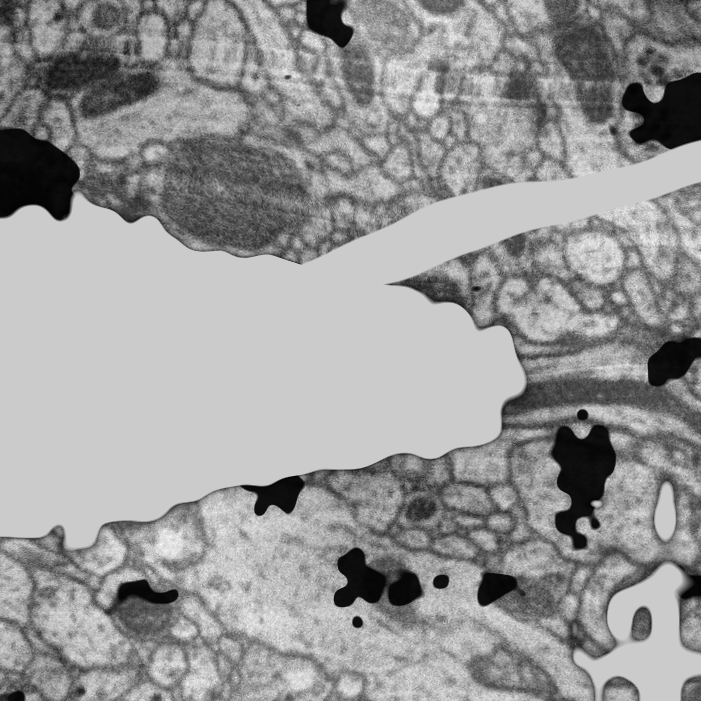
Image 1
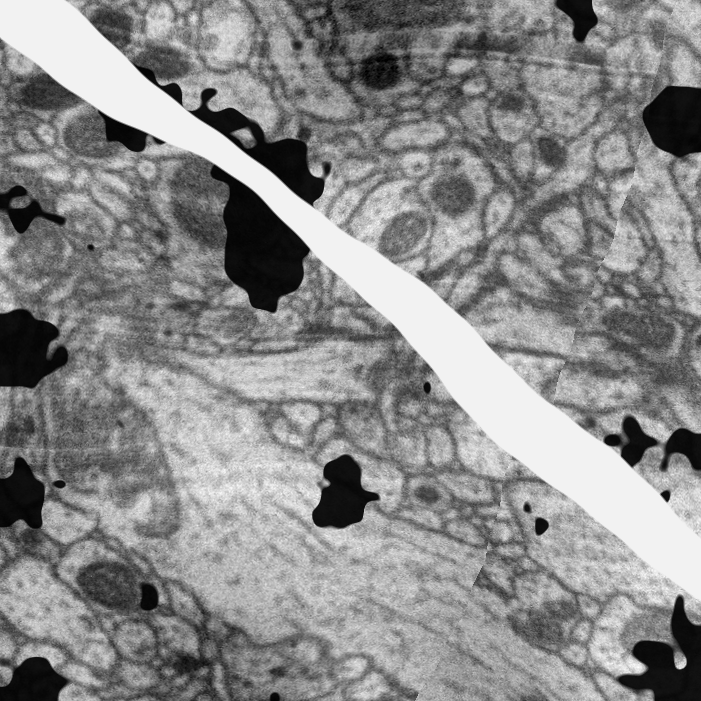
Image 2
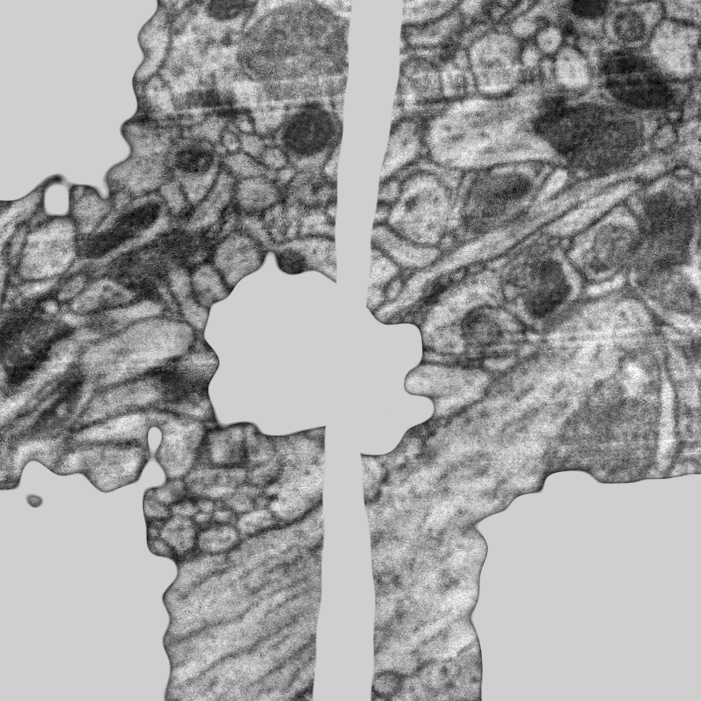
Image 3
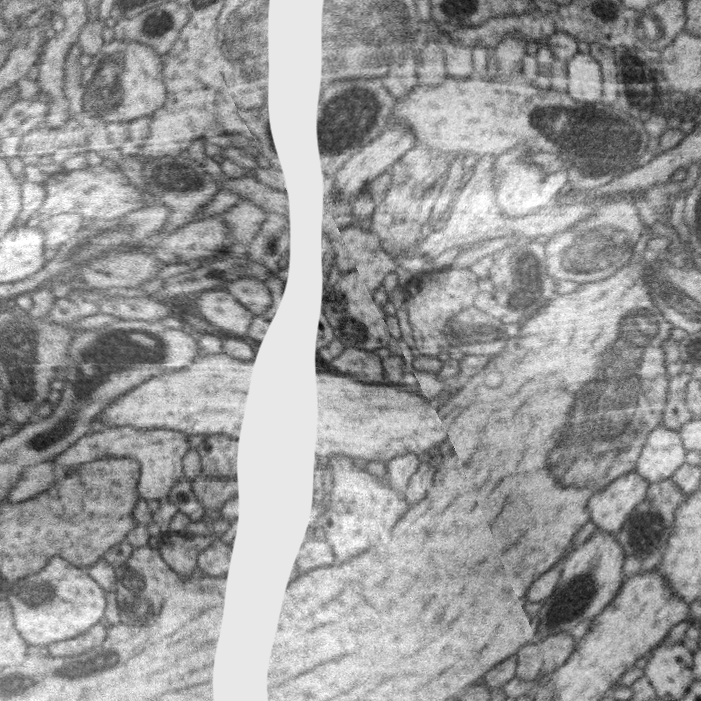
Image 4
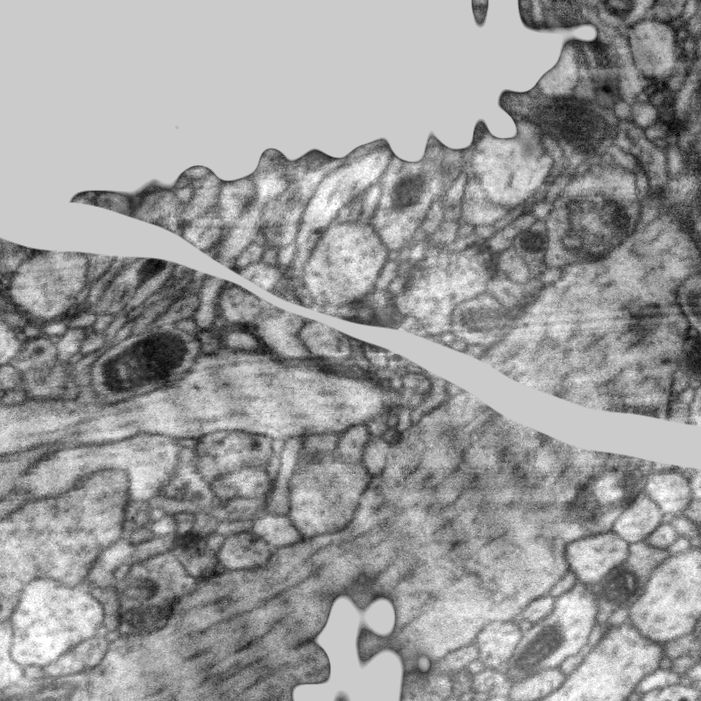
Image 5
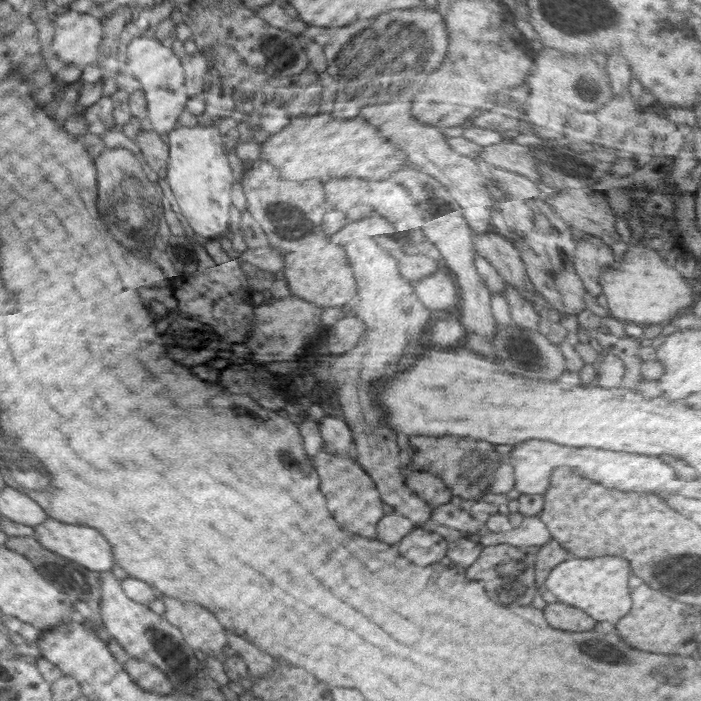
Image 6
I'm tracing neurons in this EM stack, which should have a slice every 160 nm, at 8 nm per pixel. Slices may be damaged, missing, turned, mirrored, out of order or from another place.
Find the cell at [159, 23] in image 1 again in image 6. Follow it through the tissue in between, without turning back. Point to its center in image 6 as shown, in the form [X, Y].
[158, 71]

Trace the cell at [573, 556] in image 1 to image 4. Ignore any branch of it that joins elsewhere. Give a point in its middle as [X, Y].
[83, 519]

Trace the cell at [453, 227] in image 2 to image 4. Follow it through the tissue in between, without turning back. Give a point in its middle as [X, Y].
[252, 294]

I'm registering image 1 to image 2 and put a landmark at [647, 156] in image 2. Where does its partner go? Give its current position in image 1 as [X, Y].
[602, 141]

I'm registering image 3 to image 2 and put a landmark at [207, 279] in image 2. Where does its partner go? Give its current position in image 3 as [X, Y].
[516, 281]

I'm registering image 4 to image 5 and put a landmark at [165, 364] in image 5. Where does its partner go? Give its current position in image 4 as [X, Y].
[148, 358]

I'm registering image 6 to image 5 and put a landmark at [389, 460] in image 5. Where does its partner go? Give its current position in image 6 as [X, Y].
[292, 445]

